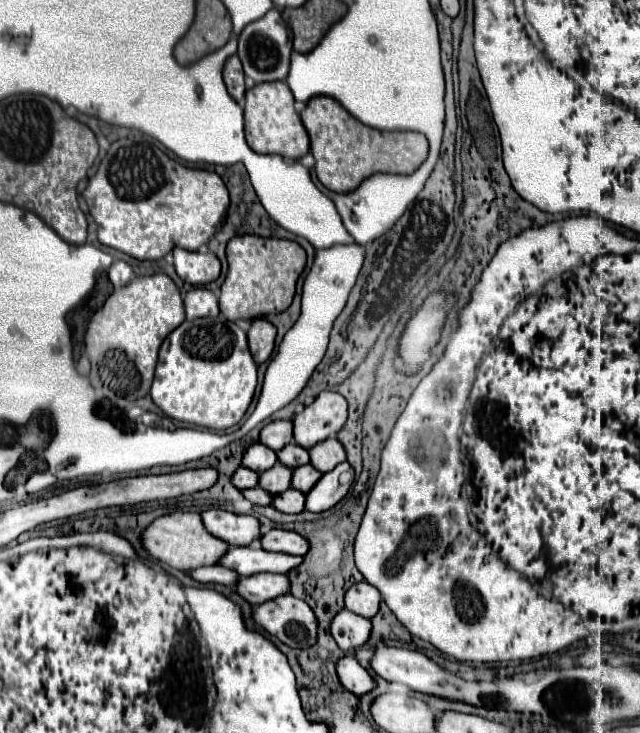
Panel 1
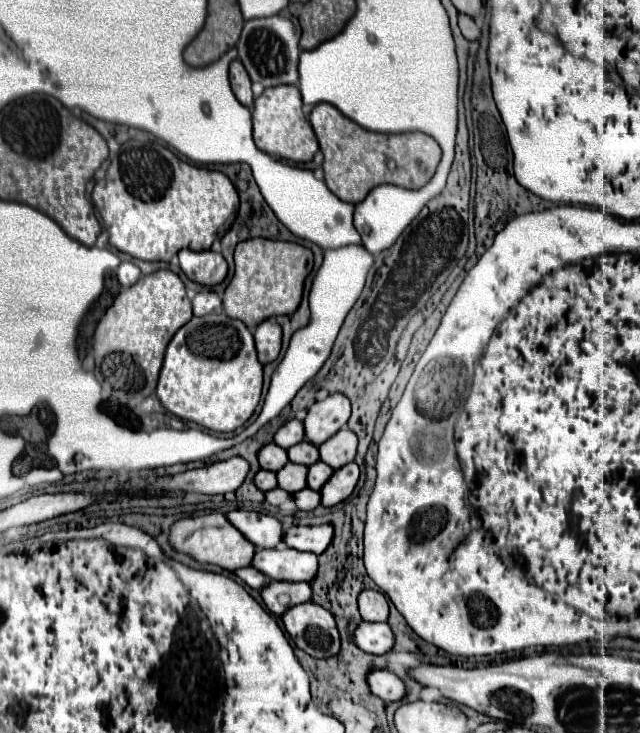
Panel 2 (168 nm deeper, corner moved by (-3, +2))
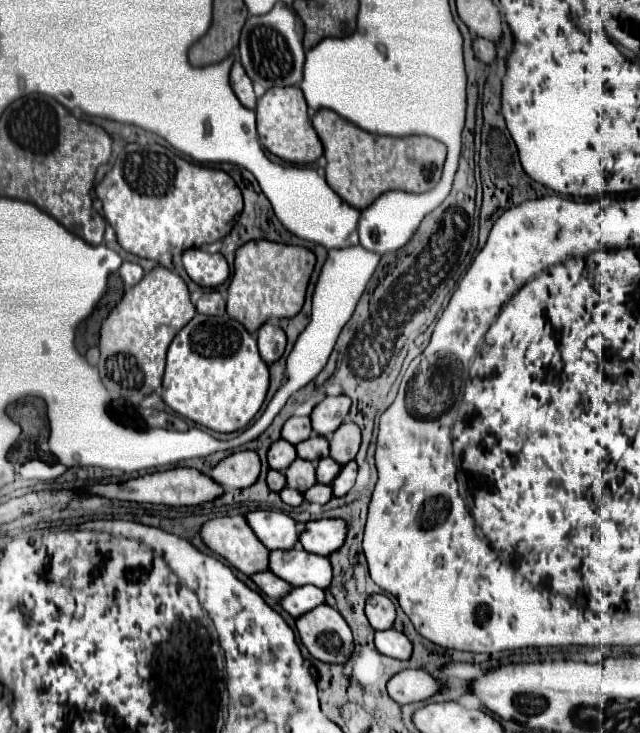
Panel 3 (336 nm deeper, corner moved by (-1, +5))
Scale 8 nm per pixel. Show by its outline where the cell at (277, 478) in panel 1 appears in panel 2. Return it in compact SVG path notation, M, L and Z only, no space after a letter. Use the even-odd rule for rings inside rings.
M286 463L284 469L280 469L278 473L278 487L288 491L288 493L296 493L302 491L304 487L308 487L306 483L306 475L308 475L308 467L306 465L296 465L296 463Z

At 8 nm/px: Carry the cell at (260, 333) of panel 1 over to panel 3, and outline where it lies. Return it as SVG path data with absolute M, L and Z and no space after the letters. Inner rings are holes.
M266 322L258 330L258 350L266 364L276 362L286 348L286 334L274 322Z

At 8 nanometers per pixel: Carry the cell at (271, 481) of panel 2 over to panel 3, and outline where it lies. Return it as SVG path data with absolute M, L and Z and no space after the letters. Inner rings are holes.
M268 470L266 480L268 480L268 488L272 492L280 492L286 486L286 476L280 470Z

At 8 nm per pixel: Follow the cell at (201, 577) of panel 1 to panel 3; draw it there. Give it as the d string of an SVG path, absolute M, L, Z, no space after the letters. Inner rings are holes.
M270 570L266 572L256 572L250 576L252 582L270 598L280 598L282 594L286 594L290 590L290 584L286 584L284 580L280 580L278 576L274 576Z

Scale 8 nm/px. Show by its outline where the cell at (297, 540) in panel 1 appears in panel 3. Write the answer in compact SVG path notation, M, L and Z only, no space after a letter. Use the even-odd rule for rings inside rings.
M314 520L306 522L304 530L300 532L300 544L304 550L312 554L328 556L342 546L346 538L346 524L344 520Z

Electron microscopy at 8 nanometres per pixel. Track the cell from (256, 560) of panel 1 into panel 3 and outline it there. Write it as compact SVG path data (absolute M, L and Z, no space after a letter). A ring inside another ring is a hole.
M300 544L290 550L272 550L270 572L286 580L290 586L312 584L318 588L328 588L332 576L328 558L310 554Z

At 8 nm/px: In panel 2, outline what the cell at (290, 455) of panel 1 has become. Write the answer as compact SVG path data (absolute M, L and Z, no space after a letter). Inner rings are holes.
M302 441L302 443L288 449L288 457L290 457L292 463L300 463L300 465L310 467L312 463L316 463L320 459L320 451L310 441Z

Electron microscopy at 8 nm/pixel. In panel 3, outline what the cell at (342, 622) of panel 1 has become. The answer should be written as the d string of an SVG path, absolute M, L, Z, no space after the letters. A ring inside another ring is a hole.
M388 628L388 630L376 630L374 632L374 644L376 644L376 650L380 654L386 654L390 658L398 658L398 660L408 660L410 654L412 654L412 644L410 640L394 630L394 628Z

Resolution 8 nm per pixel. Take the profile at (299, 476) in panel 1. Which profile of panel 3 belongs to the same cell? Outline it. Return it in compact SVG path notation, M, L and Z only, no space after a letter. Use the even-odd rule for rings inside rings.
M322 458L316 466L316 480L318 484L332 484L338 472L340 472L340 466L332 458Z

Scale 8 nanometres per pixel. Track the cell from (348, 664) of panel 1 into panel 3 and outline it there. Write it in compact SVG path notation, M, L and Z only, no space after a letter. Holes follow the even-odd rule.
M410 668L394 674L386 684L390 698L398 704L410 704L410 702L426 700L432 694L436 694L440 690L440 686L442 684L436 678L432 678L428 672L410 670Z

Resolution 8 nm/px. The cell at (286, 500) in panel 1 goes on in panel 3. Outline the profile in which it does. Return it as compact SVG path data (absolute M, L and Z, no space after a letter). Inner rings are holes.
M314 484L312 488L308 488L308 490L304 492L304 500L306 500L306 502L326 504L330 498L332 498L332 488L330 488L330 486L324 486L324 484Z

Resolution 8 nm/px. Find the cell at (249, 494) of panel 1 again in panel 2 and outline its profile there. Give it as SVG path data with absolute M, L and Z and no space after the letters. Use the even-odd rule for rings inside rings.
M274 489L274 491L266 493L266 501L270 505L282 505L282 503L286 503L290 499L292 499L292 495L288 491L284 491L284 489Z

